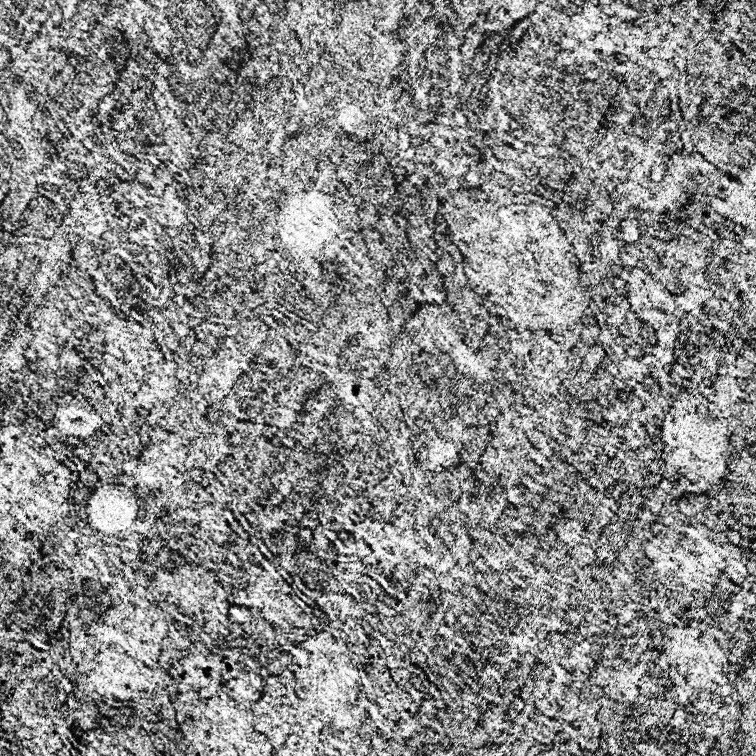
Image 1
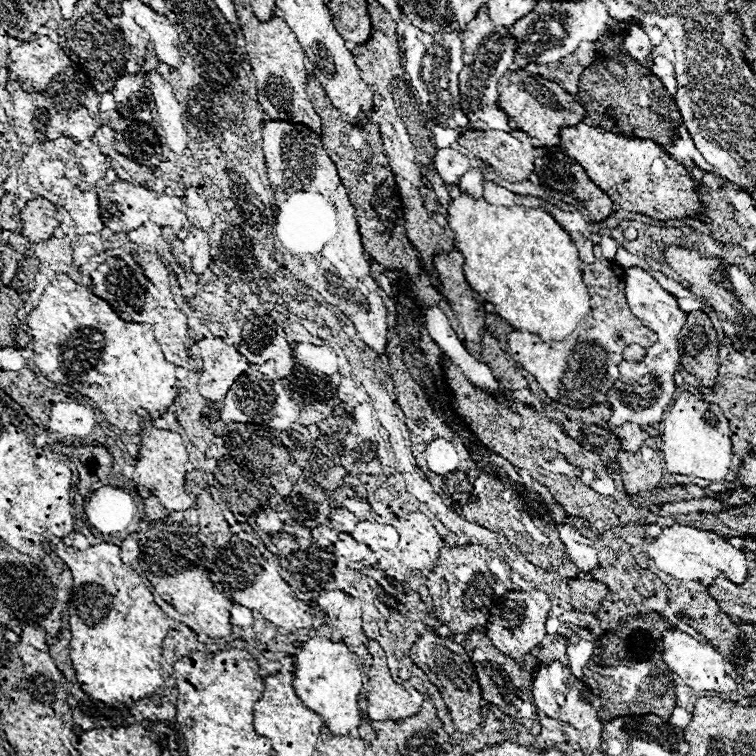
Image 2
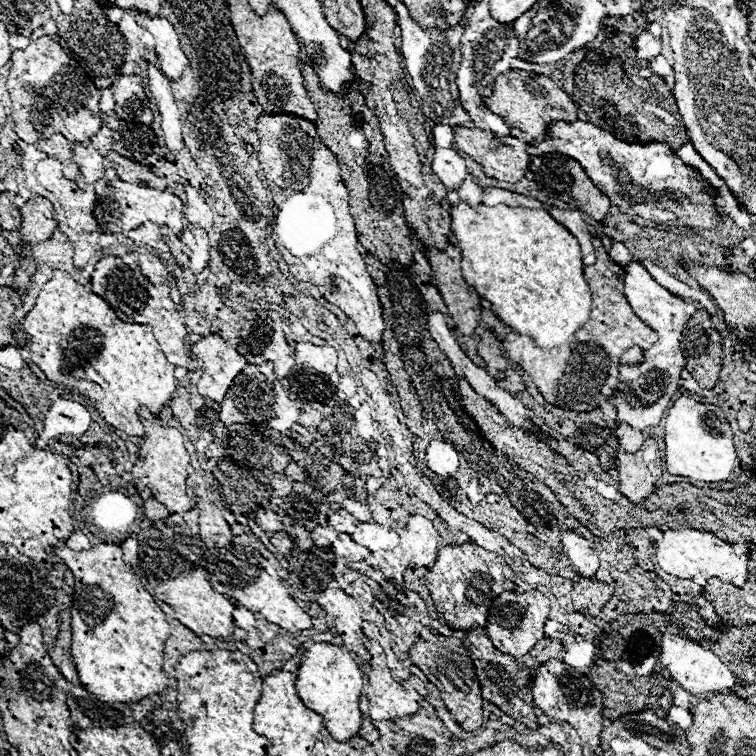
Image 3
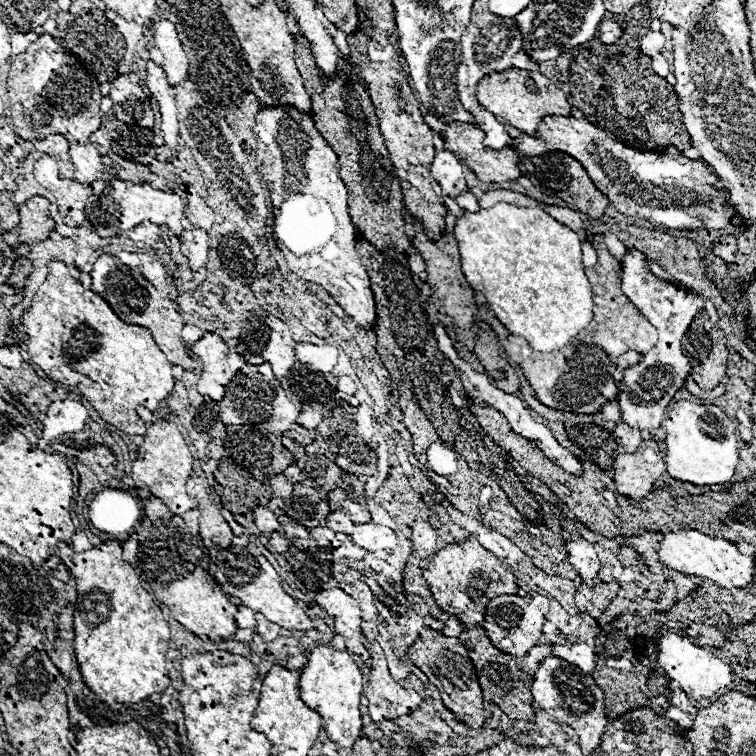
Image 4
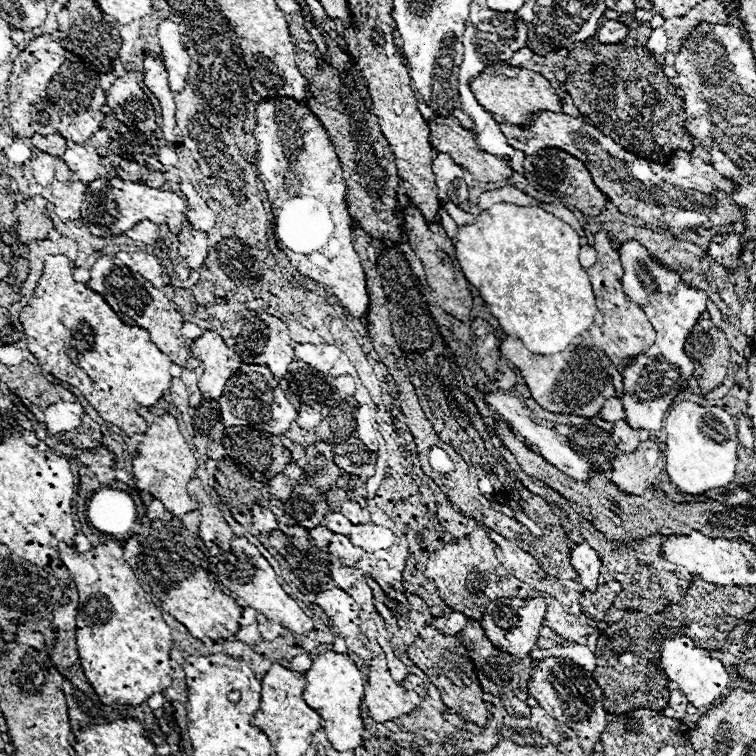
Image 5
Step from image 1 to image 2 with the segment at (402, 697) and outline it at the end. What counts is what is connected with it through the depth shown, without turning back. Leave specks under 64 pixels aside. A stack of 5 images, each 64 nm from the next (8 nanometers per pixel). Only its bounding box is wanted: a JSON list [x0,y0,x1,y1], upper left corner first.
[368,640,420,720]

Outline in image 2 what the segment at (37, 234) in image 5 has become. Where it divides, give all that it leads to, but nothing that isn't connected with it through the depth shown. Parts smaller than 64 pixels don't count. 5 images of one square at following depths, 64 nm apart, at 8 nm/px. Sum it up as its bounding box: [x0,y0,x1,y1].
[22,196,52,242]

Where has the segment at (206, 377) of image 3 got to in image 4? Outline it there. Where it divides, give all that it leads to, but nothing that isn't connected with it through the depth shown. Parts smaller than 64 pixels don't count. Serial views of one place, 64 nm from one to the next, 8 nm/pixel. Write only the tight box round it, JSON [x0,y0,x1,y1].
[190,332,246,402]

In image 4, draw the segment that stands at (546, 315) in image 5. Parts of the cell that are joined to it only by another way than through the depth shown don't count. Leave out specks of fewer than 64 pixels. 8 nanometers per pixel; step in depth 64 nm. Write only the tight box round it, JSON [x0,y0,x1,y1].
[454,202,592,352]

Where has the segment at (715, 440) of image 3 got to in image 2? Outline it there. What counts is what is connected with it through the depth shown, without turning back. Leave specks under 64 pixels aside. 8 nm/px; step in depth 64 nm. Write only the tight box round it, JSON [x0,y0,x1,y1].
[664,392,732,482]

